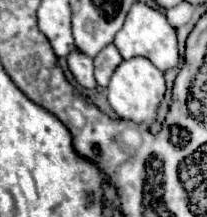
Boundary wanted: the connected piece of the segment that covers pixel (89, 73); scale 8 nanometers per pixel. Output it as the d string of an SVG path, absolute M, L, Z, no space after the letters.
M73 50L73 54L69 54L67 62L69 62L69 70L75 76L75 80L79 82L79 86L89 88L89 90L97 88L95 76L93 76L93 60L91 58L85 58L85 54L81 54L79 50Z

